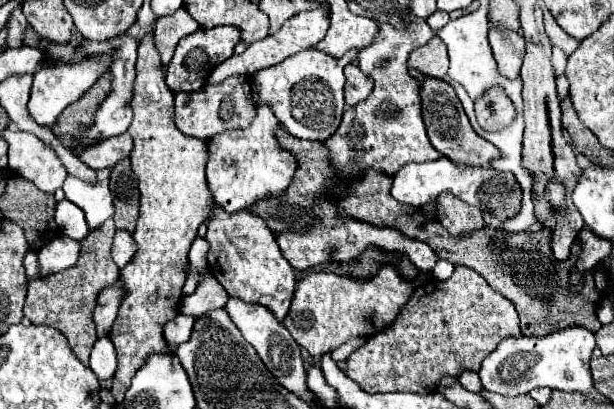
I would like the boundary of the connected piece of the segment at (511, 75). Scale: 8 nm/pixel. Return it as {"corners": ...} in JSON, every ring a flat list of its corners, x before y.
{"corners":[[496,25,490,27,490,45,500,73,508,79,516,79,524,57,524,37,518,31]]}

